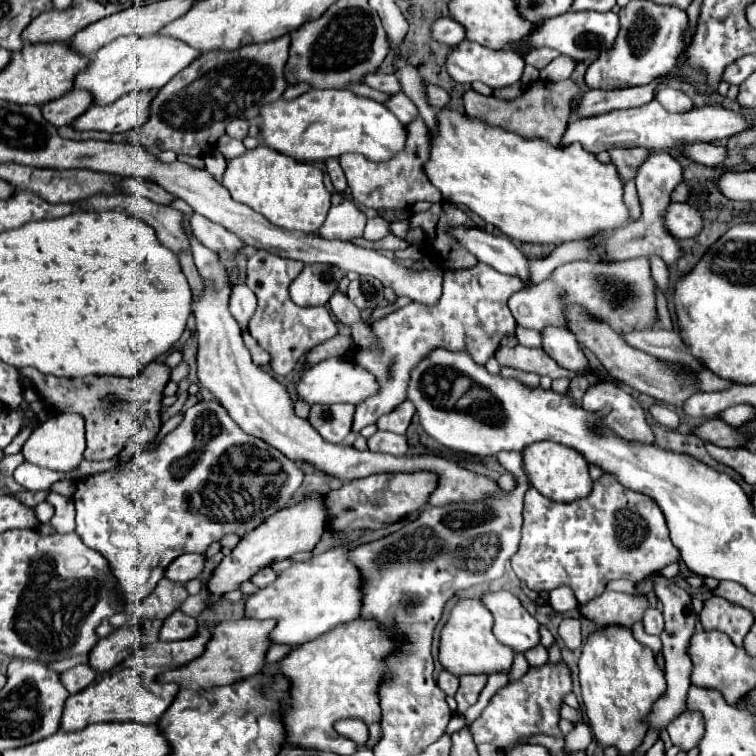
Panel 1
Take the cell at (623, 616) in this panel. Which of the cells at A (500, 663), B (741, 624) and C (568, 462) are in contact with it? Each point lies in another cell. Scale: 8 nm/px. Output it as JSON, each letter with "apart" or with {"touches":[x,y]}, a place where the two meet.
{"A":"apart","B":"apart","C":"apart"}

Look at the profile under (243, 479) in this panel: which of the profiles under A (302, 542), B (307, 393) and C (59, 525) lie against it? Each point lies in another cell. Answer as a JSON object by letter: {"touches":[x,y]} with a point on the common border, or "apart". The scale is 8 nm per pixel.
{"A":{"touches":[265,520]},"B":"apart","C":{"touches":[75,514]}}

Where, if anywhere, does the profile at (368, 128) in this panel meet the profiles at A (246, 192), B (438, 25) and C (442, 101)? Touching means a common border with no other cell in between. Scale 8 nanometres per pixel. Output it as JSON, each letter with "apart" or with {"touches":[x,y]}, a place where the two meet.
{"A":{"touches":[287,154]},"B":"apart","C":"apart"}

